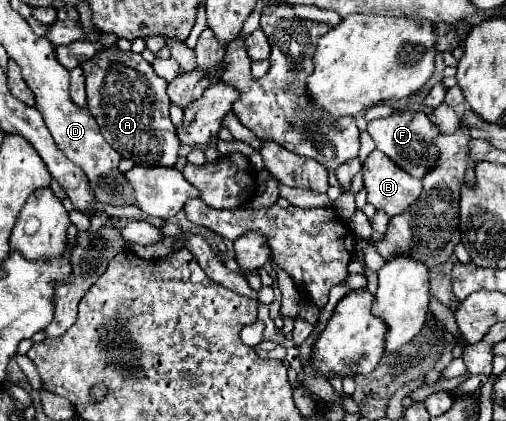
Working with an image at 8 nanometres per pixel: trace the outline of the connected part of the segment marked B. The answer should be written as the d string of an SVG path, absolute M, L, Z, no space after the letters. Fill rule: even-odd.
M373 151L365 159L363 181L367 189L367 203L383 211L389 219L407 211L423 189L419 179L405 173L381 151Z

